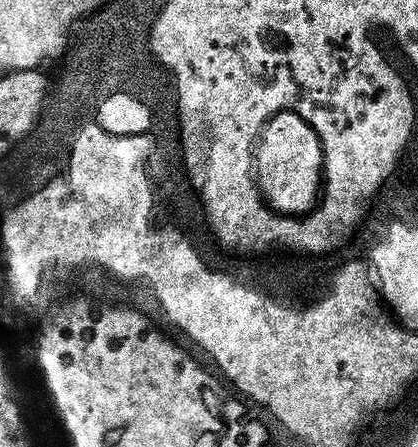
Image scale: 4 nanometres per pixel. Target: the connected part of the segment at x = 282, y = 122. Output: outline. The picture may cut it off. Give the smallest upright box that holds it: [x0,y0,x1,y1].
[253,110,322,216]

